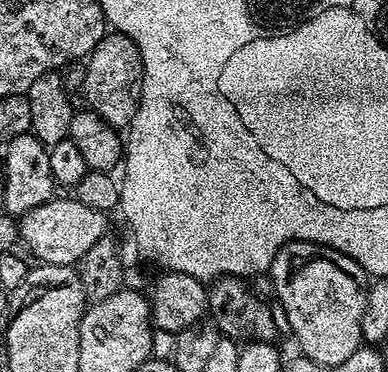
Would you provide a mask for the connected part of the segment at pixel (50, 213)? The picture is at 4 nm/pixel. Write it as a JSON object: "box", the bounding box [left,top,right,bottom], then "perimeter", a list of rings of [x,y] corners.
{"box":[19,197,108,268],"perimeter":[[[53,197],[45,205],[37,205],[19,220],[19,235],[23,238],[24,248],[32,251],[43,263],[51,263],[52,268],[70,267],[85,257],[85,253],[101,242],[108,234],[108,216],[97,209],[89,209],[89,205],[81,205],[74,197],[59,199]]]}

